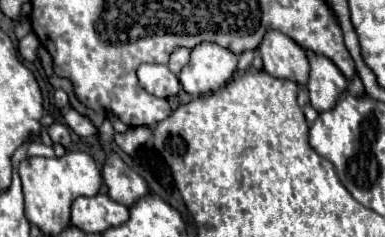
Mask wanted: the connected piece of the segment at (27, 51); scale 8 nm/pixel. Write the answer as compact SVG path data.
M29 32L23 40L19 40L19 54L21 54L25 60L33 62L33 60L37 58L37 46L39 46L37 36L35 36L33 32Z

